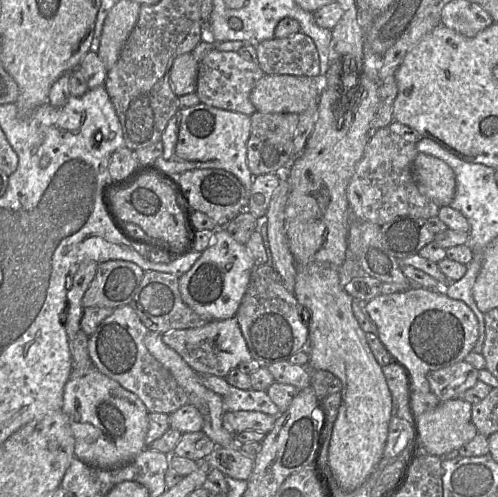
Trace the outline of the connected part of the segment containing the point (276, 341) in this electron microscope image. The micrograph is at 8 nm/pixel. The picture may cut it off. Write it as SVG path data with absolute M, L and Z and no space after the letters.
M267 263L257 265L254 268L249 286L235 317L239 322L250 354L253 359L260 363L260 367L267 367L274 362L288 360L290 356L301 350L308 341L309 328L308 323L302 320L301 306L293 293L284 287L275 269Z

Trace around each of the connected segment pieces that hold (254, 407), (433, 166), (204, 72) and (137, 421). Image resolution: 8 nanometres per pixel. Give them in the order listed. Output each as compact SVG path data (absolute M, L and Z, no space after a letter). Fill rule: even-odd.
M230 385L227 394L222 397L222 402L226 412L259 411L274 417L279 414L277 405L266 391L242 390Z
M418 153L412 166L413 176L421 194L439 207L448 206L456 191L453 170L441 159Z
M213 49L199 62L196 94L204 104L251 116L257 110L250 95L264 75L258 63L245 60L238 52Z
M94 364L83 376L70 375L64 387L61 410L68 416L75 439L75 457L88 465L109 470L123 468L134 463L139 453L146 448L145 439L149 428L146 406L134 393L101 373Z

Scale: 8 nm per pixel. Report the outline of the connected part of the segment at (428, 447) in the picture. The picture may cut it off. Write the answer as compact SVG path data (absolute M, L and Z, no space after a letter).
M461 397L440 401L437 407L416 418L419 444L425 453L435 456L444 456L449 451L459 449L478 433L472 421L472 404Z

